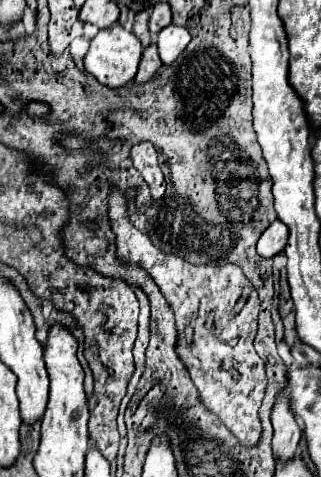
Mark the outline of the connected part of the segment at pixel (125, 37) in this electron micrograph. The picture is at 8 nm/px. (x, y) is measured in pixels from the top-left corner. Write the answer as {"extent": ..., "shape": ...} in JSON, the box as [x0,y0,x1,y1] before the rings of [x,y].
{"extent":[84,24,142,88],"shape":[[[114,24],[110,28],[100,30],[90,40],[90,50],[84,56],[84,68],[100,84],[104,84],[108,88],[122,88],[122,86],[126,86],[128,82],[134,80],[140,56],[142,56],[142,44],[140,44],[140,40],[132,32],[124,30],[120,24]]]}

